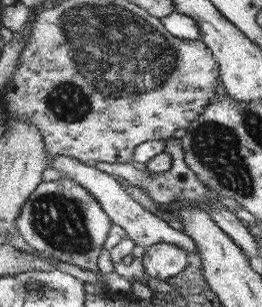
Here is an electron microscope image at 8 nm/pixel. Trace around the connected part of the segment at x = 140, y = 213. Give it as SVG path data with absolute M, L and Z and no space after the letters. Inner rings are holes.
M51 156L51 167L63 173L63 175L76 178L82 185L85 185L91 192L94 192L98 199L103 203L105 210L110 214L114 223L121 226L128 233L128 238L132 239L138 246L149 249L154 245L170 243L170 245L184 248L188 255L197 253L196 244L188 238L186 234L176 231L170 225L151 212L145 205L142 205L135 197L125 188L116 176L112 176L95 167L95 163L86 163L72 158L70 156Z

